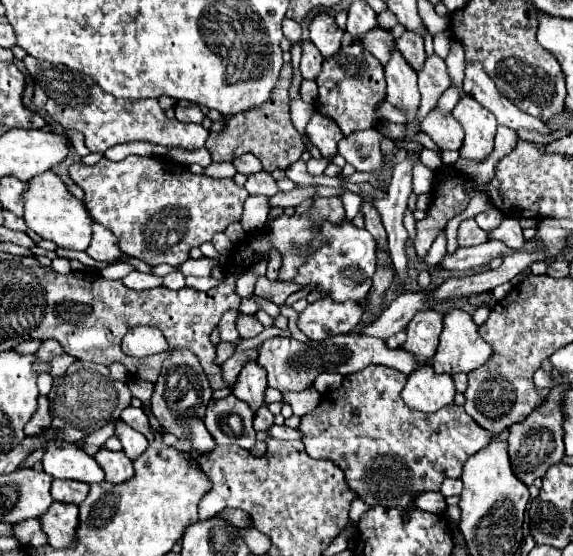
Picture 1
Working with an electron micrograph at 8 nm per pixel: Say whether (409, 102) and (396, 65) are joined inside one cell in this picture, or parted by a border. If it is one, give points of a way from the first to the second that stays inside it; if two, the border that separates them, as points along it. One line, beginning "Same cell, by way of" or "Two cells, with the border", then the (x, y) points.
Same cell, by way of (402, 84)

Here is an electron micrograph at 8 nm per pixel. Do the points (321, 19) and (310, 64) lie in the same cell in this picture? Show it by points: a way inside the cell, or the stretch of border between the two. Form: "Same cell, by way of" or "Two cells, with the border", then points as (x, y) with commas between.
Two cells, with the border (307, 37), (309, 41), (312, 41), (314, 43), (314, 46), (318, 48), (319, 53), (322, 53), (322, 56), (325, 59)

